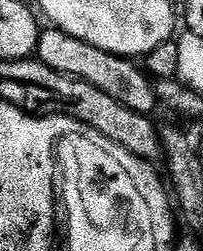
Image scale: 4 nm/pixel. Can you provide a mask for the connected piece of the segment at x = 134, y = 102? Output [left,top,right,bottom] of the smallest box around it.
[35,29,158,115]

